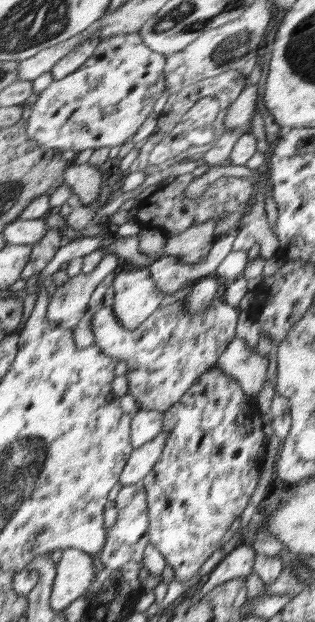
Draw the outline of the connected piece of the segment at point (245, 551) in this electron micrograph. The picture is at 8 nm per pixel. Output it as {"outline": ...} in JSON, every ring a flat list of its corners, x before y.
{"outline":[[239,545,235,547,222,561,210,572,209,578,199,588,195,598,205,596,213,587,219,586,232,578,247,578,252,573,254,561,256,560,255,550,251,546]]}

